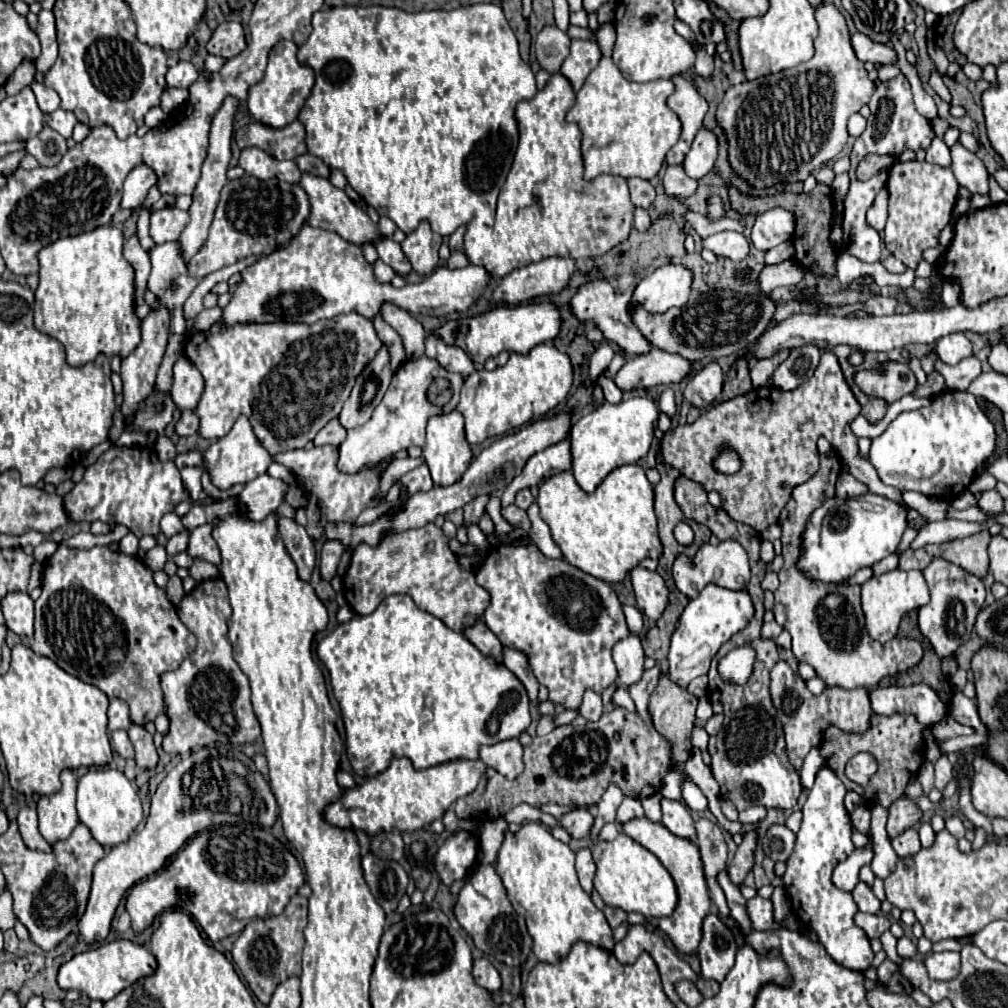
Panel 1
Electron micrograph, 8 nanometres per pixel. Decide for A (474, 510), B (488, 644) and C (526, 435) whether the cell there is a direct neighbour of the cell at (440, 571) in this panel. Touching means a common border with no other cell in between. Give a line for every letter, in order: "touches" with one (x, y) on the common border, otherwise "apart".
A: apart
B: touches (471, 626)
C: touches (385, 532)

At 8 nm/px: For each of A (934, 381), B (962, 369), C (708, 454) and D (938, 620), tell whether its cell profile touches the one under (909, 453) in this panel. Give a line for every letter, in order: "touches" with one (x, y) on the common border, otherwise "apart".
A: touches (939, 393)
B: touches (956, 390)
C: touches (880, 477)
D: apart

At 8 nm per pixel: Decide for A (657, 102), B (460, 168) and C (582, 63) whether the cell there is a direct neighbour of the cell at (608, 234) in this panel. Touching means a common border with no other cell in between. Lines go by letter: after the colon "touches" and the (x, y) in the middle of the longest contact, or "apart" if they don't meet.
A: touches (581, 147)
B: touches (509, 168)
C: touches (567, 80)

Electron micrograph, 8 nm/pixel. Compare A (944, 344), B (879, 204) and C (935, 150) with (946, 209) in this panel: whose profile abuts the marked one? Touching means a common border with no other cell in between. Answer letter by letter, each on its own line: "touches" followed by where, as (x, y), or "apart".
A: apart
B: touches (887, 207)
C: touches (937, 164)

